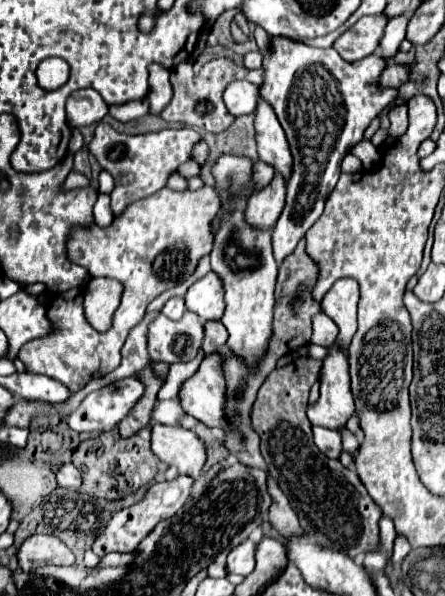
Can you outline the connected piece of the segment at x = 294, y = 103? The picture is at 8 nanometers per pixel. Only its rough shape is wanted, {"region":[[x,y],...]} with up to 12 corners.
{"region":[[271,37],[261,97],[295,159],[273,227],[283,259],[343,157],[397,89],[379,53]]}

